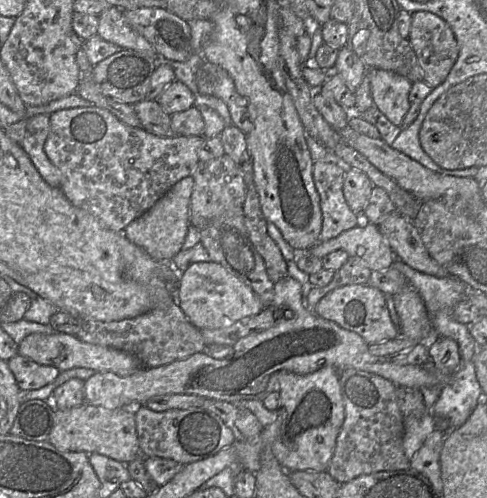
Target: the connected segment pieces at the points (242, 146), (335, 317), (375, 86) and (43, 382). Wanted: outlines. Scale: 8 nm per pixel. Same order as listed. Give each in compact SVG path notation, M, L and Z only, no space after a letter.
M232 124L225 126L219 138L225 154L232 158L243 173L245 184L254 185L253 162L247 149L246 134Z
M368 283L346 285L322 297L315 307L315 313L343 329L357 333L369 345L379 344L399 335L399 328L391 320L386 301L387 296Z
M369 68L367 75L374 106L394 125L401 126L411 106L409 92L412 82L397 73L378 68Z
M19 354L7 362L19 389L23 391L40 389L54 381L60 373L56 367L40 365Z

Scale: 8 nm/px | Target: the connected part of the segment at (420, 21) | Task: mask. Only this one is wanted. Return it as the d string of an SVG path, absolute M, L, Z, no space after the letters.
M417 11L411 14L411 28L407 39L423 71L423 81L432 88L441 85L459 55L459 47L450 26L436 14L428 11Z

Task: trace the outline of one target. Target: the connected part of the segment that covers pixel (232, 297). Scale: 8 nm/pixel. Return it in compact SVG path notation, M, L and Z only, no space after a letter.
M196 262L184 272L174 288L179 307L197 329L219 329L261 312L265 306L254 291L221 264Z

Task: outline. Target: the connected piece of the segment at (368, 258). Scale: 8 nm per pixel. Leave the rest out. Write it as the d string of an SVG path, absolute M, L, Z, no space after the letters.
M374 223L359 224L335 238L318 242L311 248L311 252L322 259L338 249L347 252L349 257L361 259L372 271L386 269L397 259L389 243Z

